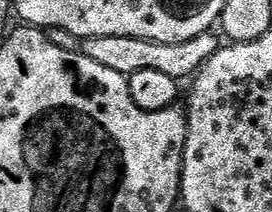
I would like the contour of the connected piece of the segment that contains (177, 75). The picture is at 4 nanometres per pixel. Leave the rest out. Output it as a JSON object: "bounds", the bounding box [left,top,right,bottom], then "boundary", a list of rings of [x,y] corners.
{"bounds":[78,31,221,81],"boundary":[[[207,31],[190,41],[177,43],[146,41],[138,37],[90,37],[79,40],[78,50],[97,65],[106,65],[106,69],[114,69],[114,73],[129,76],[142,73],[142,69],[155,69],[158,73],[166,73],[177,81],[188,81],[195,76],[202,65],[206,65],[206,61],[210,61],[210,57],[214,57],[214,53],[220,50],[221,46],[221,36]]]}

